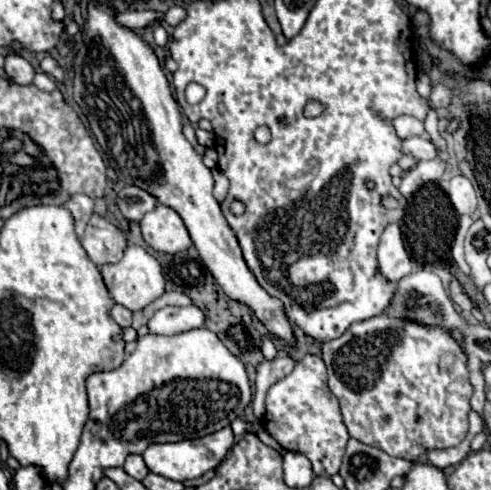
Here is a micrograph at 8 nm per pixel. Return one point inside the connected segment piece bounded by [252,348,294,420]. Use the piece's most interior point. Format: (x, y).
(269, 371)

